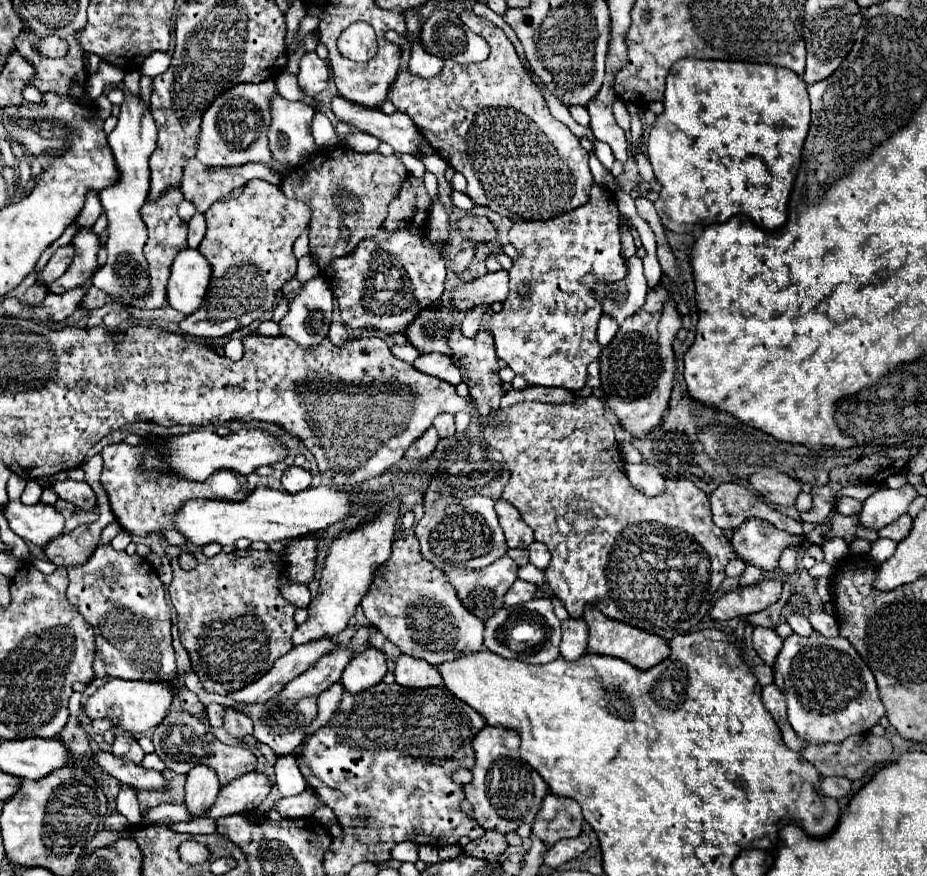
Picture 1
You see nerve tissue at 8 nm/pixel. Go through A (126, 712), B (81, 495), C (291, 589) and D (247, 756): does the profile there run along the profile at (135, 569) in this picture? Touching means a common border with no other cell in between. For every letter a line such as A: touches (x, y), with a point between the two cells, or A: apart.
A: touches (146, 681)
B: apart
C: apart
D: touches (190, 713)

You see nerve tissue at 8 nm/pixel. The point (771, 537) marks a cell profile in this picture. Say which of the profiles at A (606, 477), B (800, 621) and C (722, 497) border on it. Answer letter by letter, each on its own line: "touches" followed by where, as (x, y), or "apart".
A: touches (732, 548)
B: apart
C: touches (769, 523)

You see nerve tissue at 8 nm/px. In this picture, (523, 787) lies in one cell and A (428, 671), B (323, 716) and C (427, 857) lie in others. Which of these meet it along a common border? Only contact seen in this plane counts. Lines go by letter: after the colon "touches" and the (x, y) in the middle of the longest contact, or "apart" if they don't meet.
A: apart
B: apart
C: apart

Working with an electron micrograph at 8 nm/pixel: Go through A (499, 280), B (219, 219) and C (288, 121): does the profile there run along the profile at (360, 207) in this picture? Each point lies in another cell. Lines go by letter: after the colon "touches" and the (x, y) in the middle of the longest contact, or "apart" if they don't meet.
A: apart
B: touches (297, 199)
C: touches (306, 160)

